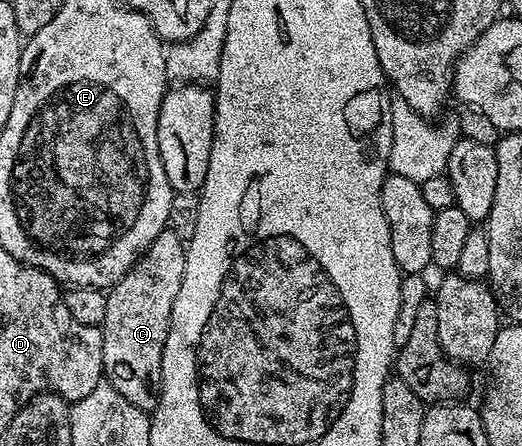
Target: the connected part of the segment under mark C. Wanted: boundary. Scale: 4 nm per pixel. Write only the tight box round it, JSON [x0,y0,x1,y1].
[103,230,187,410]

